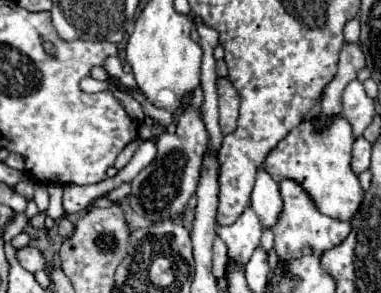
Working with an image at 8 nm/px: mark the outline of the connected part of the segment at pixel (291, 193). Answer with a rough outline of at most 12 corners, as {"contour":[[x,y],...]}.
{"contour":[[292,180],[280,182],[284,208],[274,230],[282,260],[304,246],[326,252],[350,232],[350,222],[312,208]]}

